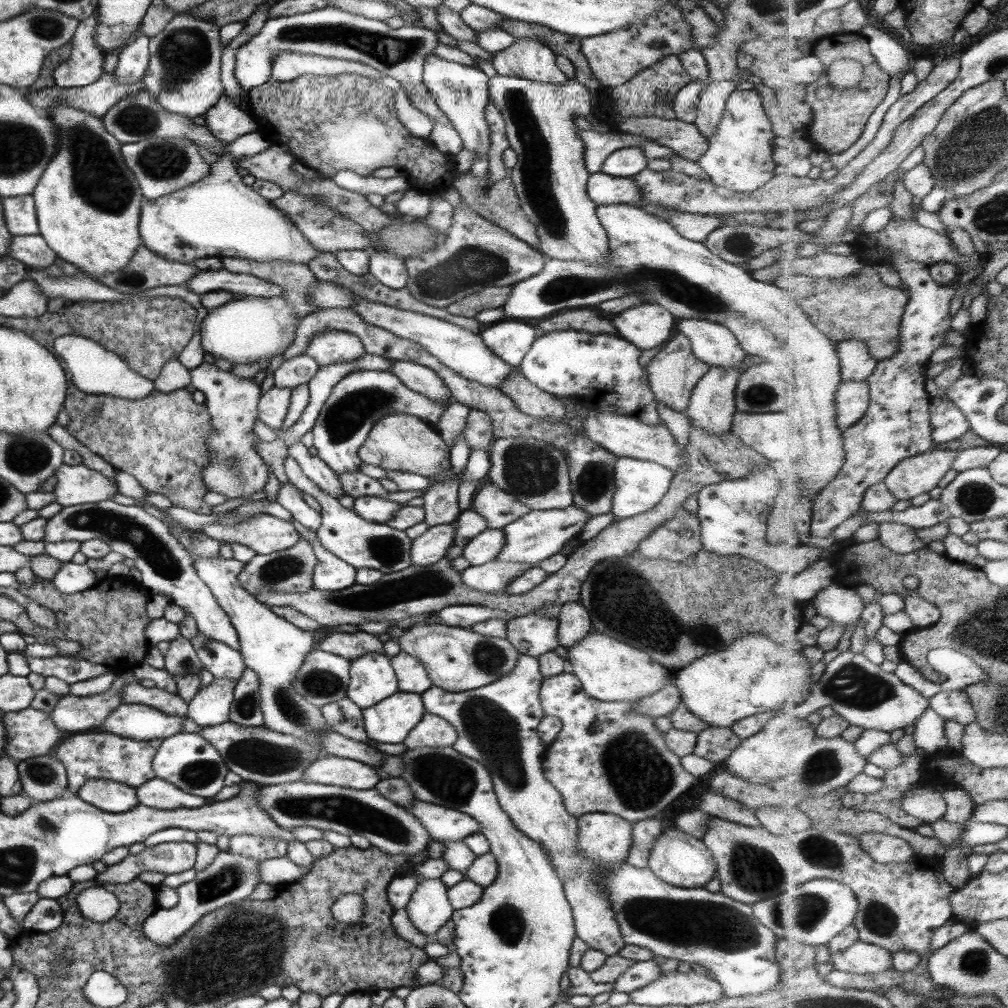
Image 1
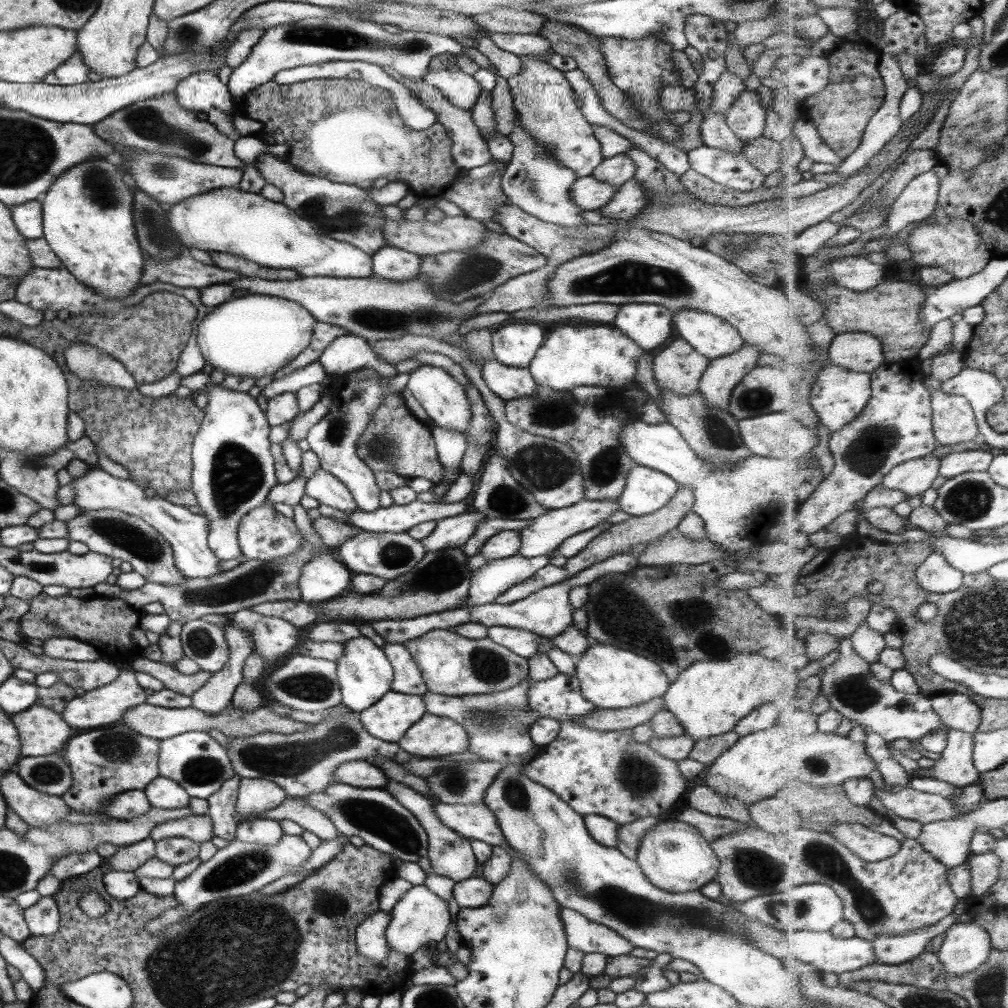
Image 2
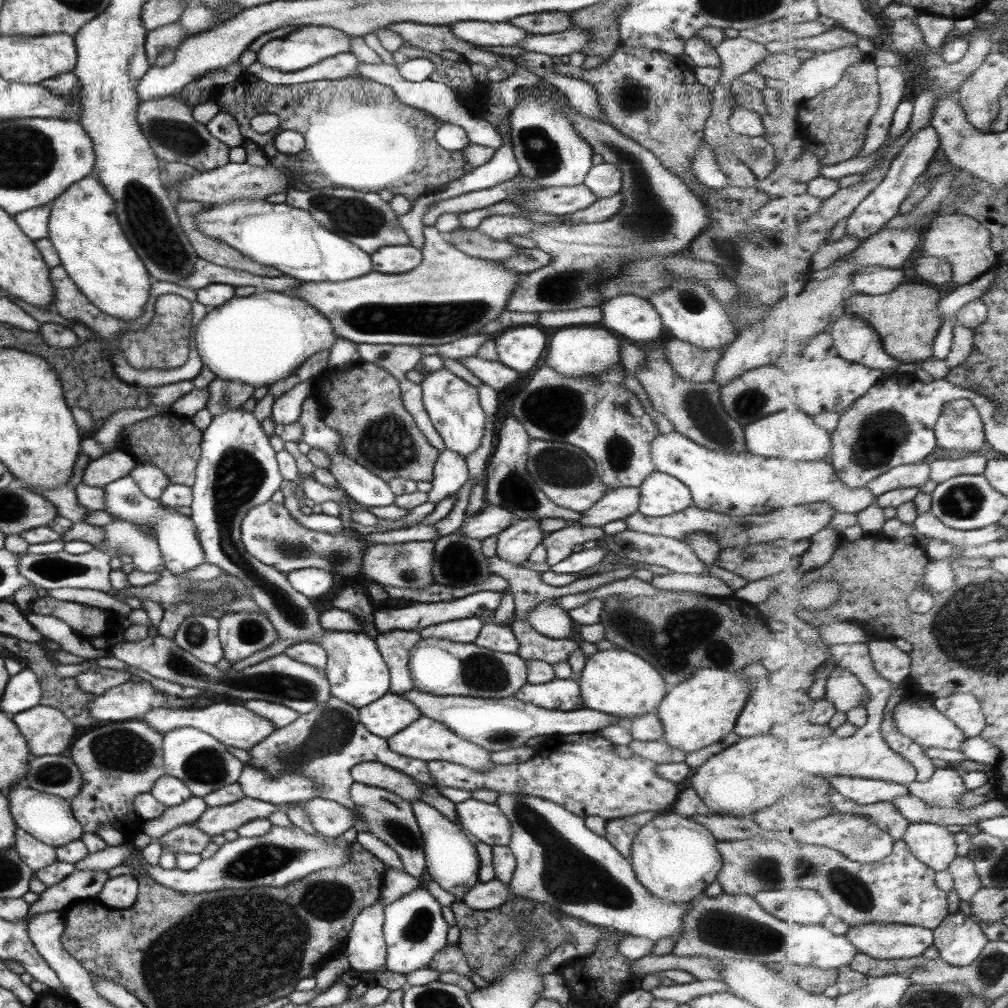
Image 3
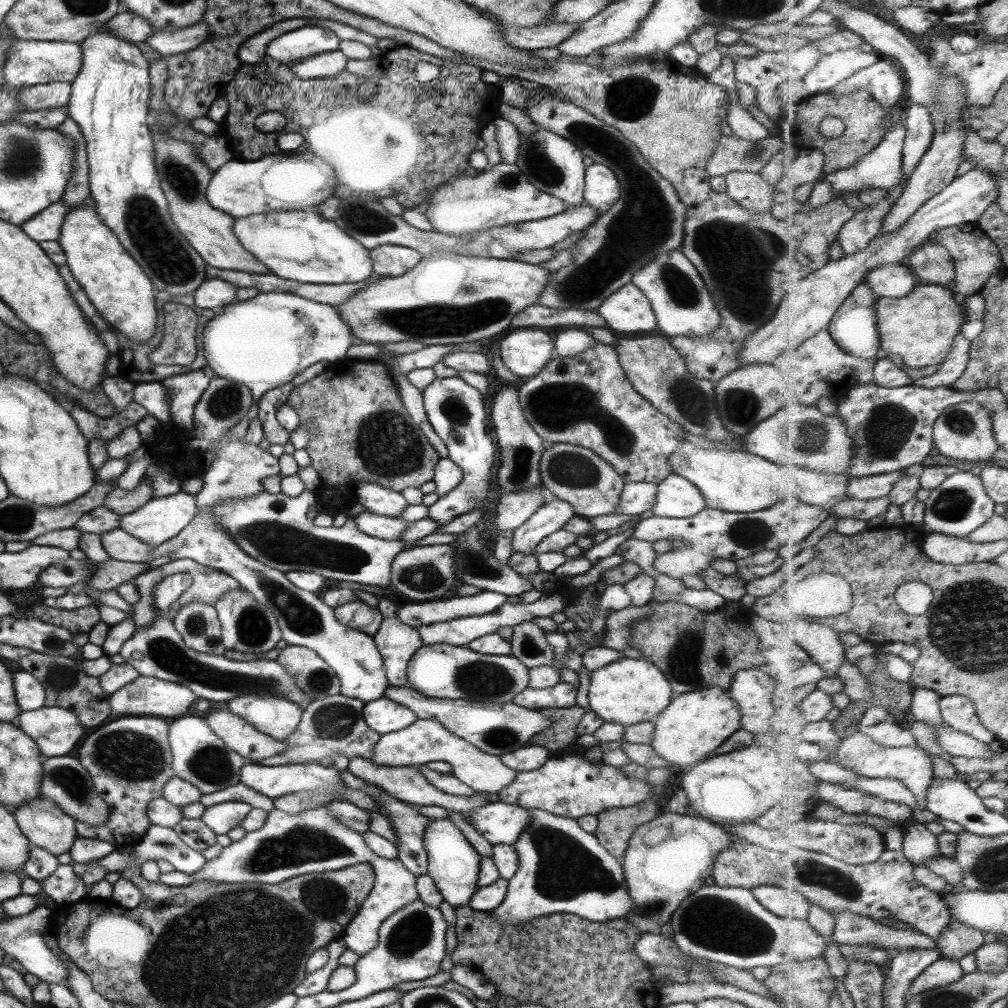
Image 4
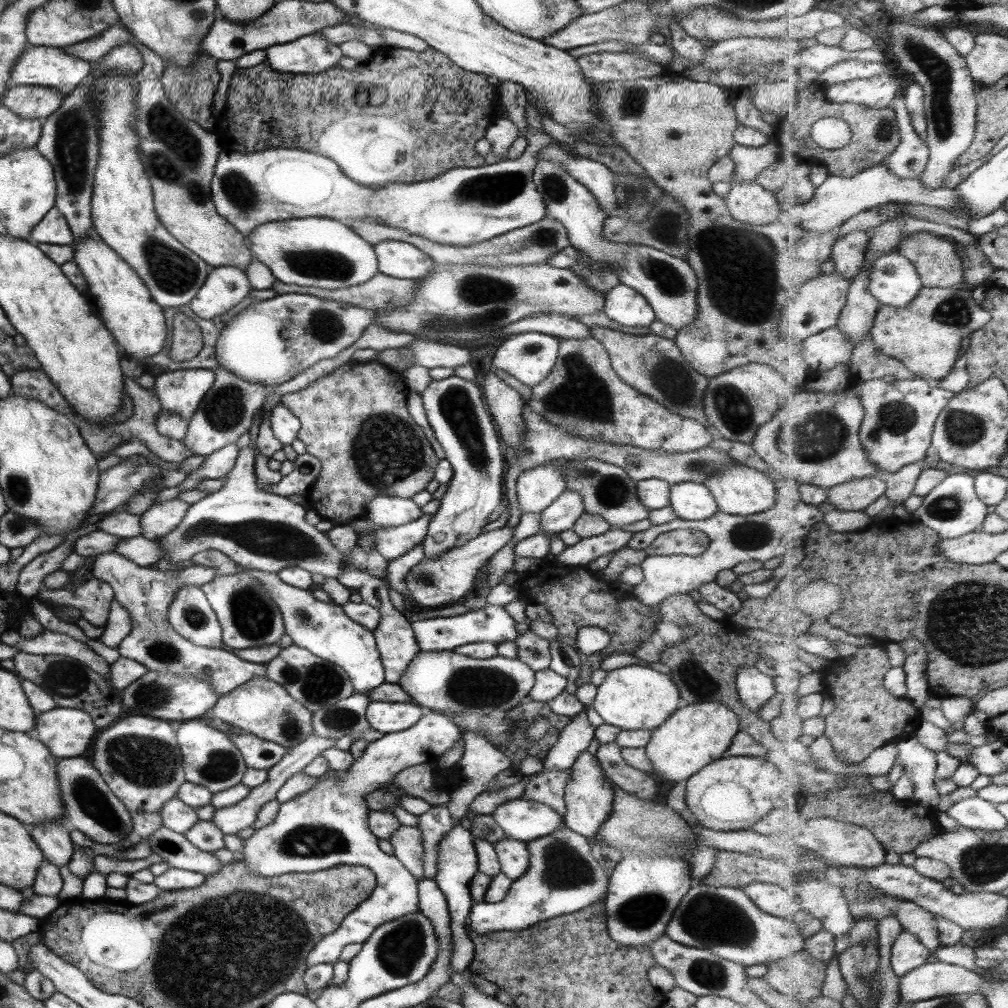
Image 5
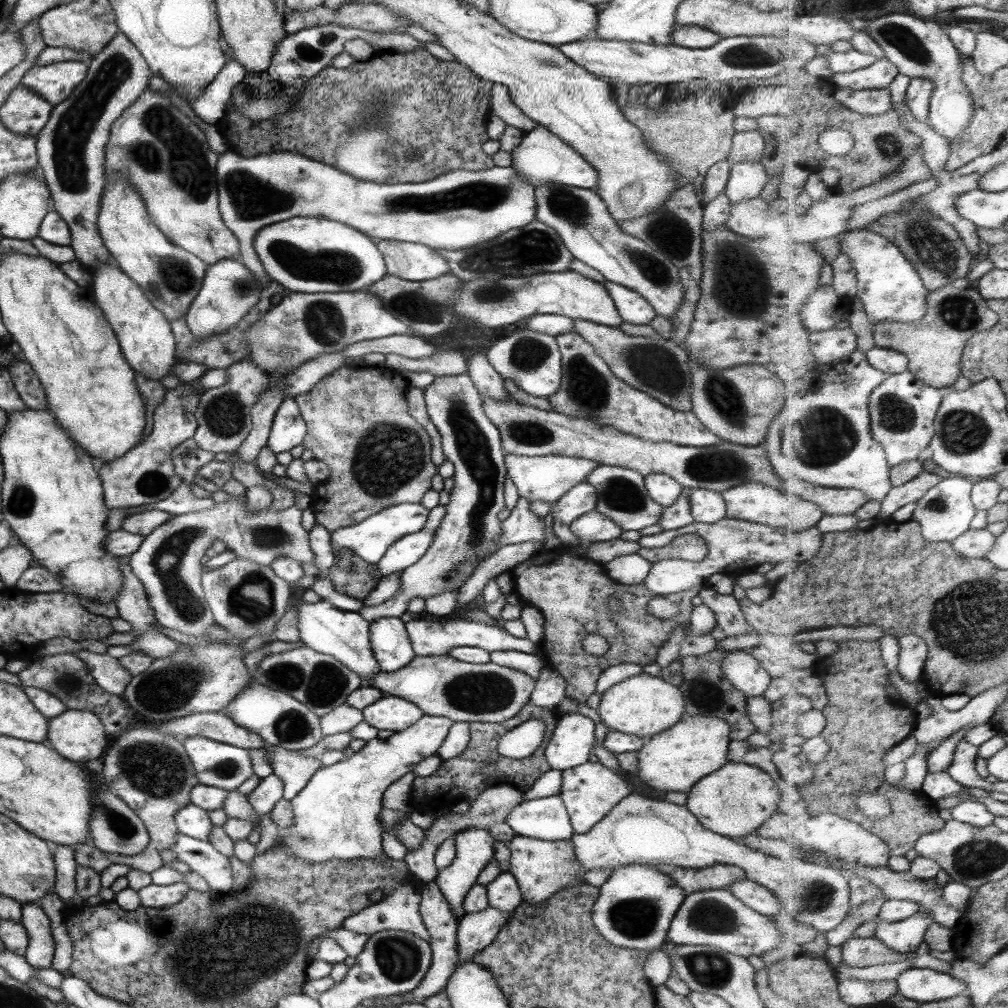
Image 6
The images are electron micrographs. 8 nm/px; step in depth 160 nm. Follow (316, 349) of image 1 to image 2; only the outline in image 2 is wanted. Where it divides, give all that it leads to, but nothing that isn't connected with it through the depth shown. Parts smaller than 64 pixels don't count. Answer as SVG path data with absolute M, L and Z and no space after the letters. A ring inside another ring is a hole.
M352 334L334 338L321 356L318 356L317 362L321 364L327 375L334 378L364 368L375 369L385 378L398 373L393 365L376 358L368 341Z

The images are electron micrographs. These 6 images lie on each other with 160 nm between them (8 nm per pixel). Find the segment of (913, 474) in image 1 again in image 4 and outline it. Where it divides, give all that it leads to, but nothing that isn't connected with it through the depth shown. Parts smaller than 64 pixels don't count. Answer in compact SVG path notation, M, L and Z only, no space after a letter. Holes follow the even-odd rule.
M899 470L882 475L853 476L849 484L850 496L857 500L875 500L888 496L894 484L898 483L905 474L907 472Z

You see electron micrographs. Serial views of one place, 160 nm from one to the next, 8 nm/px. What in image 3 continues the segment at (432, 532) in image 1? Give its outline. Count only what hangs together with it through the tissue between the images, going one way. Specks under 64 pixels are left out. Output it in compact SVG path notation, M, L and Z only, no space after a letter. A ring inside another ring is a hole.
M487 505L475 516L466 516L457 531L463 536L481 541L499 534L512 524L513 519L514 516L505 507Z

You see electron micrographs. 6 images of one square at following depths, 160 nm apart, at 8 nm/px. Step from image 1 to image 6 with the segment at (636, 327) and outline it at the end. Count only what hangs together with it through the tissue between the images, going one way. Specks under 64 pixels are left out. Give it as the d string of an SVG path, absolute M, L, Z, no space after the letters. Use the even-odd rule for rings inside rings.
M605 280L602 285L613 301L617 316L623 322L633 325L648 325L655 318L656 315L651 304L640 294Z

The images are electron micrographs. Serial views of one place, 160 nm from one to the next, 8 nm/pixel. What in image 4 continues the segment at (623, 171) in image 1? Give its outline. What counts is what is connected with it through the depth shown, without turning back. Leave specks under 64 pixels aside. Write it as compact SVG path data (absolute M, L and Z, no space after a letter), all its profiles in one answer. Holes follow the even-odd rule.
M592 163L584 172L584 205L597 211L597 218L605 215L619 199L619 182L604 164Z

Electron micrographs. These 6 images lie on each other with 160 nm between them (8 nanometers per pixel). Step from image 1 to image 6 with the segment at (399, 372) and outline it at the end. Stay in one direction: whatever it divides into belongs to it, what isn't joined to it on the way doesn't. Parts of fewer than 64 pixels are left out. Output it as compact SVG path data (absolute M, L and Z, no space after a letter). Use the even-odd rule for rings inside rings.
M459 373L451 376L437 376L435 377L423 390L424 401L426 404L426 413L429 417L429 420L433 423L433 426L437 429L437 432L440 434L440 441L442 444L442 452L444 458L447 462L450 462L454 466L454 473L452 479L454 480L452 489L449 493L448 503L444 506L446 508L445 516L443 517L442 523L436 528L433 540L429 545L429 548L426 550L426 553L415 563L407 568L404 568L400 572L400 583L397 592L384 600L381 604L378 604L375 607L363 605L357 612L361 615L367 622L370 620L375 620L379 617L391 617L391 618L400 618L407 610L407 603L410 598L421 598L425 600L430 596L435 596L436 594L441 594L442 592L447 592L448 590L454 590L458 588L460 584L463 584L468 578L469 575L476 569L476 566L480 564L480 560L486 556L486 552L496 544L499 535L501 534L501 521L497 519L497 514L504 509L503 505L503 481L506 478L506 468L504 467L504 451L502 445L500 444L499 432L497 428L491 424L491 421L484 415L482 409L482 396L475 390L475 387L472 385L471 379L466 375L466 373Z

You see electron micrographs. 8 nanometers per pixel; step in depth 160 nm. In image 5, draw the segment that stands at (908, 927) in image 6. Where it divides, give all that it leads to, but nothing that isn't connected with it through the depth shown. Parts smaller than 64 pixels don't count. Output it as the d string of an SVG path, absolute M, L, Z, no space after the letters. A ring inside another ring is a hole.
M901 932L897 942L892 946L892 967L894 971L902 977L911 972L914 968L924 965L933 954L917 936L909 932Z

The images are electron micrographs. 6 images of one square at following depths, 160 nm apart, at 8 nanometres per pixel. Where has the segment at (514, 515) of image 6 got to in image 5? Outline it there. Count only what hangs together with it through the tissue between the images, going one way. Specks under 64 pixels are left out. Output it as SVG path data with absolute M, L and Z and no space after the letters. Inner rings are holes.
M504 525L494 531L482 533L461 546L446 550L439 556L434 556L433 559L423 558L419 564L409 570L404 578L406 589L412 594L411 598L425 610L445 607L461 600L473 586L473 580L479 568L499 549L505 548L512 539L513 529Z

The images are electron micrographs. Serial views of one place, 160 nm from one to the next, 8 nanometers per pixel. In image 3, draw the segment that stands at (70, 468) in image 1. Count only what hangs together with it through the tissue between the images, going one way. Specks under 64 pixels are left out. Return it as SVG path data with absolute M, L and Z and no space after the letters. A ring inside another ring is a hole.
M131 475L124 476L107 484L104 490L105 511L118 516L119 520L133 524L147 523L156 532L156 543L162 558L162 566L172 575L190 571L203 563L203 551L199 546L190 518L175 512L170 507L163 506L158 500L147 498L135 484Z

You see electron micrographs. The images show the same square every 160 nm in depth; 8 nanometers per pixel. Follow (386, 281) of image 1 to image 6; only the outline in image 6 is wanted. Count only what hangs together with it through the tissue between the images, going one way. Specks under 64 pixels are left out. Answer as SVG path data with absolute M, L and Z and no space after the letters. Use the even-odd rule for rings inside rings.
M395 240L376 241L386 273L409 282L421 282L449 273L447 261L437 251L421 244Z

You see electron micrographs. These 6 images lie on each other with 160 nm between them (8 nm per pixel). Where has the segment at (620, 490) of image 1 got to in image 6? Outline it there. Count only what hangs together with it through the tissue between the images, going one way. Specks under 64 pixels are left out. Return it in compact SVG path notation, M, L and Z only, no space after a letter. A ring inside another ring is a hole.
M691 488L688 499L694 521L713 524L726 517L726 504L721 493L704 488Z

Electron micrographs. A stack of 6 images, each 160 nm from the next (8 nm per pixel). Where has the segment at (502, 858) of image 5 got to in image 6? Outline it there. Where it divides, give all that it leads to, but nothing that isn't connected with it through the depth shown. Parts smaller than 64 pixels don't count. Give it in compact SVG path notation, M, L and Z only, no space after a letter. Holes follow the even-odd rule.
M513 835L508 841L508 849L510 850L508 871L515 877L522 900L529 904L542 904L559 889L568 886L572 878L578 876L571 839L546 841Z

